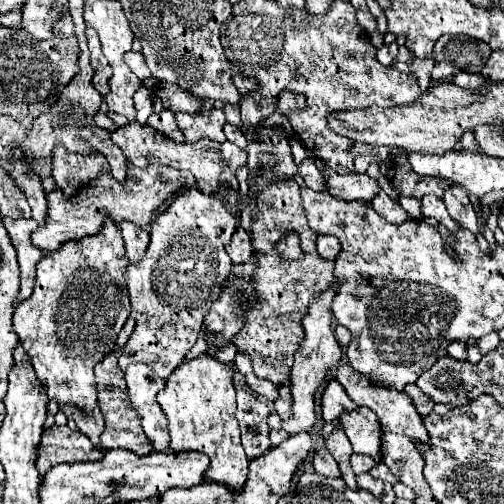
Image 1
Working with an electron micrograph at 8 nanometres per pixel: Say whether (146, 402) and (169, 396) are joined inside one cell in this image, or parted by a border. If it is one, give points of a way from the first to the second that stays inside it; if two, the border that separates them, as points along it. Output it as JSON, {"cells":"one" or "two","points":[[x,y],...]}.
{"cells":"two","points":[[166,380],[165,388],[157,394],[157,402],[161,405],[168,420],[167,430],[170,436],[170,451]]}

